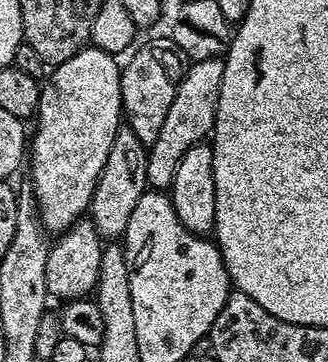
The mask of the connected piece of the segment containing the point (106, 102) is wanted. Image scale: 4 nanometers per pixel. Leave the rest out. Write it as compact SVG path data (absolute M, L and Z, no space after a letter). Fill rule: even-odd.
M85 46L74 58L55 65L40 90L40 111L34 117L36 133L30 136L30 164L36 175L38 215L45 233L59 234L75 224L88 211L94 186L106 166L114 134L122 127L120 107L120 69L117 57L102 49Z

